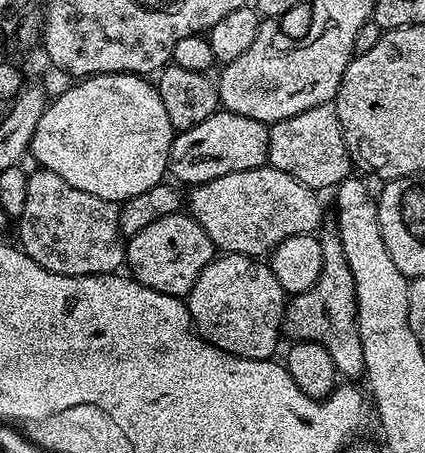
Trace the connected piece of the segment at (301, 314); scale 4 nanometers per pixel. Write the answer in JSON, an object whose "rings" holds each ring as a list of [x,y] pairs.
{"rings":[[[331,231],[320,238],[323,247],[323,271],[319,279],[307,291],[296,294],[285,306],[286,334],[293,341],[314,341],[327,347],[327,355],[335,363],[338,374],[345,379],[360,378],[365,371],[363,363],[363,339],[359,339],[357,326],[357,296],[351,267],[344,255],[341,238]]]}

